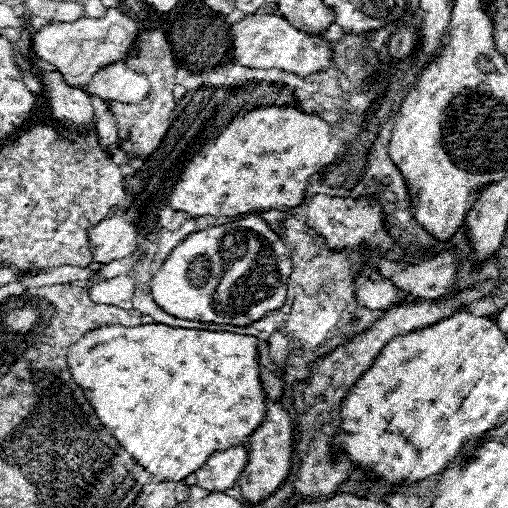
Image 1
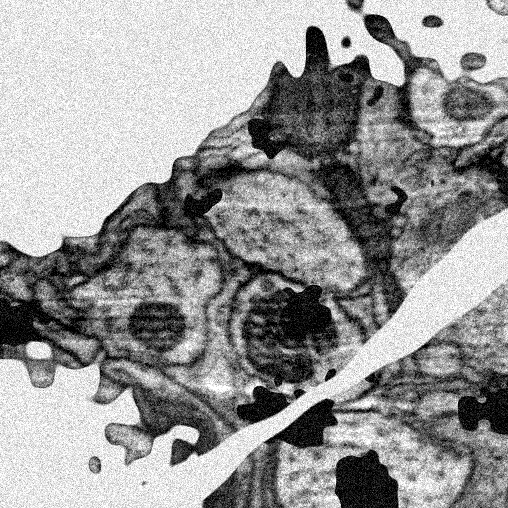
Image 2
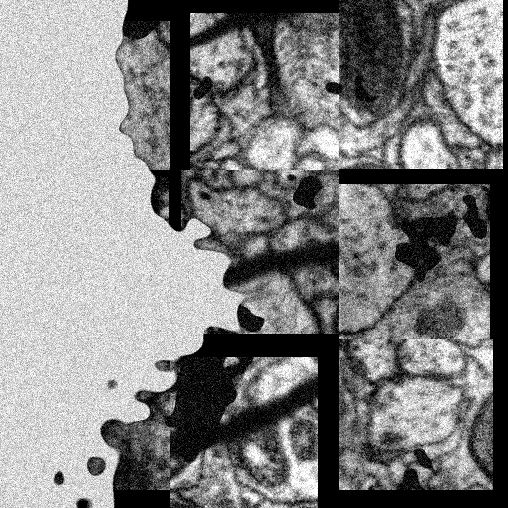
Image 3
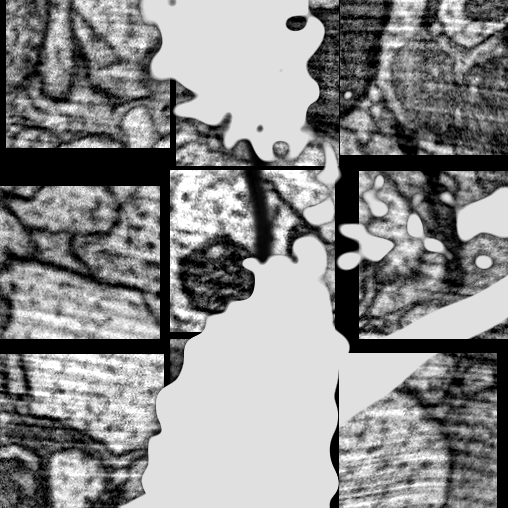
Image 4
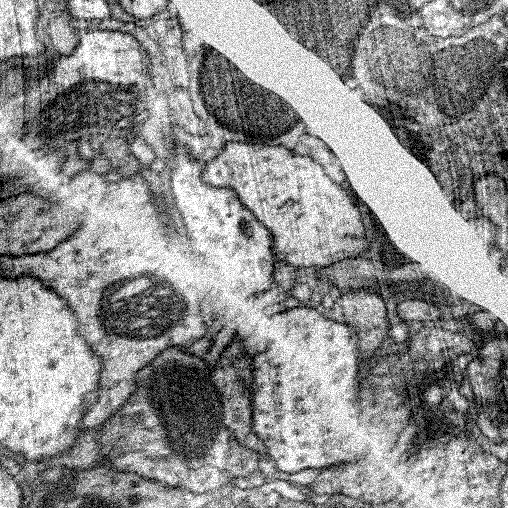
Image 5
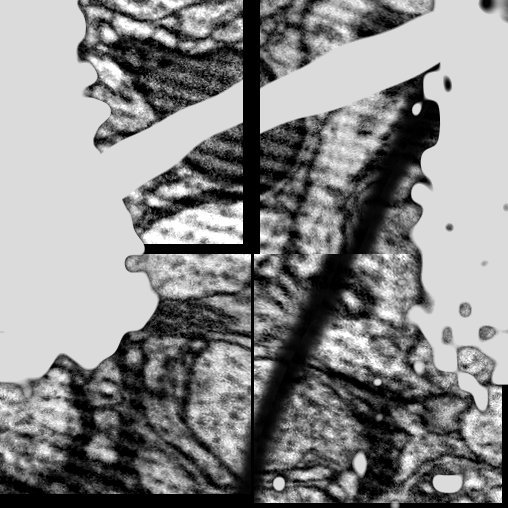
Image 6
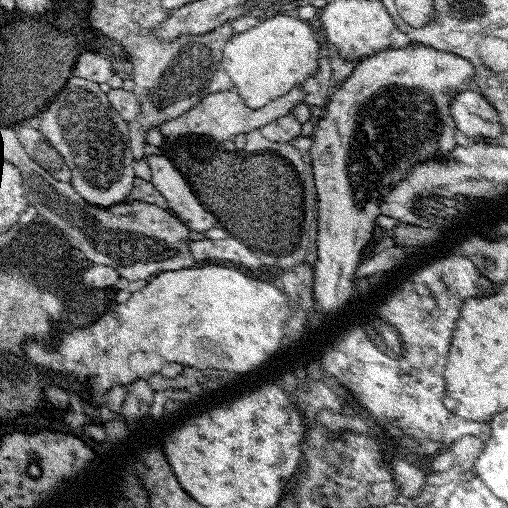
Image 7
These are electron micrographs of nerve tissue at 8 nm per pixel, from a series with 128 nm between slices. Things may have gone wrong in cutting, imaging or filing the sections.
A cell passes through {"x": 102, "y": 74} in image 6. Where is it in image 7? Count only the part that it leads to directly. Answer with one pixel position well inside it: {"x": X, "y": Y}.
{"x": 171, "y": 185}

